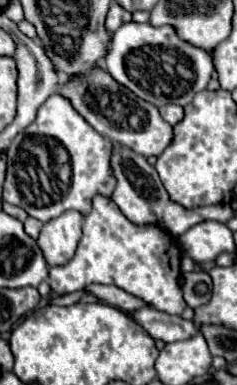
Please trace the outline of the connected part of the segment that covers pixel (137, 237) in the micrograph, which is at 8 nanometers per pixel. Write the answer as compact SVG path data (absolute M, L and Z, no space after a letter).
M97 195L93 199L93 211L85 217L83 237L75 257L67 265L49 269L49 285L57 295L67 295L91 283L111 283L131 295L139 295L159 311L181 315L187 305L179 287L179 265L179 247L163 247L163 229L159 225L133 225L109 197Z

